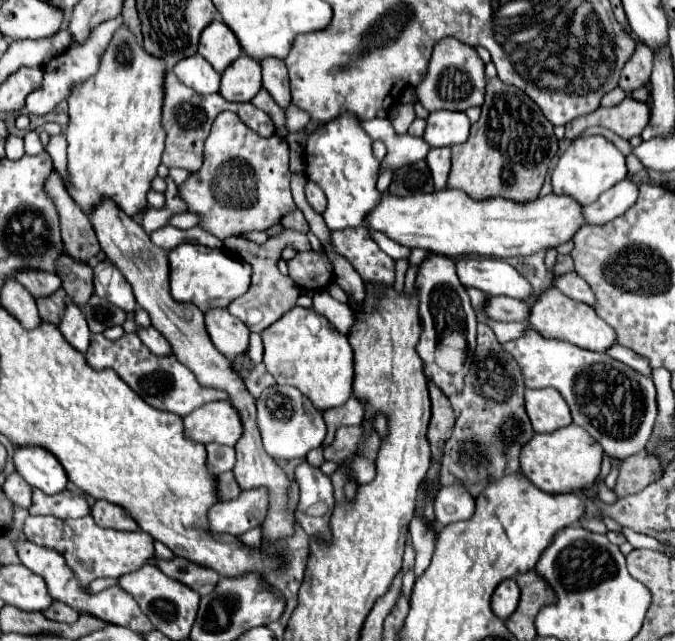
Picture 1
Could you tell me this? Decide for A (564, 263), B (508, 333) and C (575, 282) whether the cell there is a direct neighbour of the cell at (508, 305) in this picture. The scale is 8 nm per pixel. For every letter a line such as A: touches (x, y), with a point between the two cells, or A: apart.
A: apart
B: touches (501, 320)
C: apart

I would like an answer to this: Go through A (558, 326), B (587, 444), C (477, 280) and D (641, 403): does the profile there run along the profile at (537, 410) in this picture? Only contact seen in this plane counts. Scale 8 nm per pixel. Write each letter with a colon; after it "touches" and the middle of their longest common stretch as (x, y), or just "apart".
A: apart
B: touches (553, 430)
C: apart
D: touches (558, 392)

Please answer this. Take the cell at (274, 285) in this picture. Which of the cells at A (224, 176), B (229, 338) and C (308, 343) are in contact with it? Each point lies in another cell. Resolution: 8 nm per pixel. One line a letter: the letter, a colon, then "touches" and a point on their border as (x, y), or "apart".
A: touches (233, 235)
B: touches (238, 319)
C: touches (278, 319)

